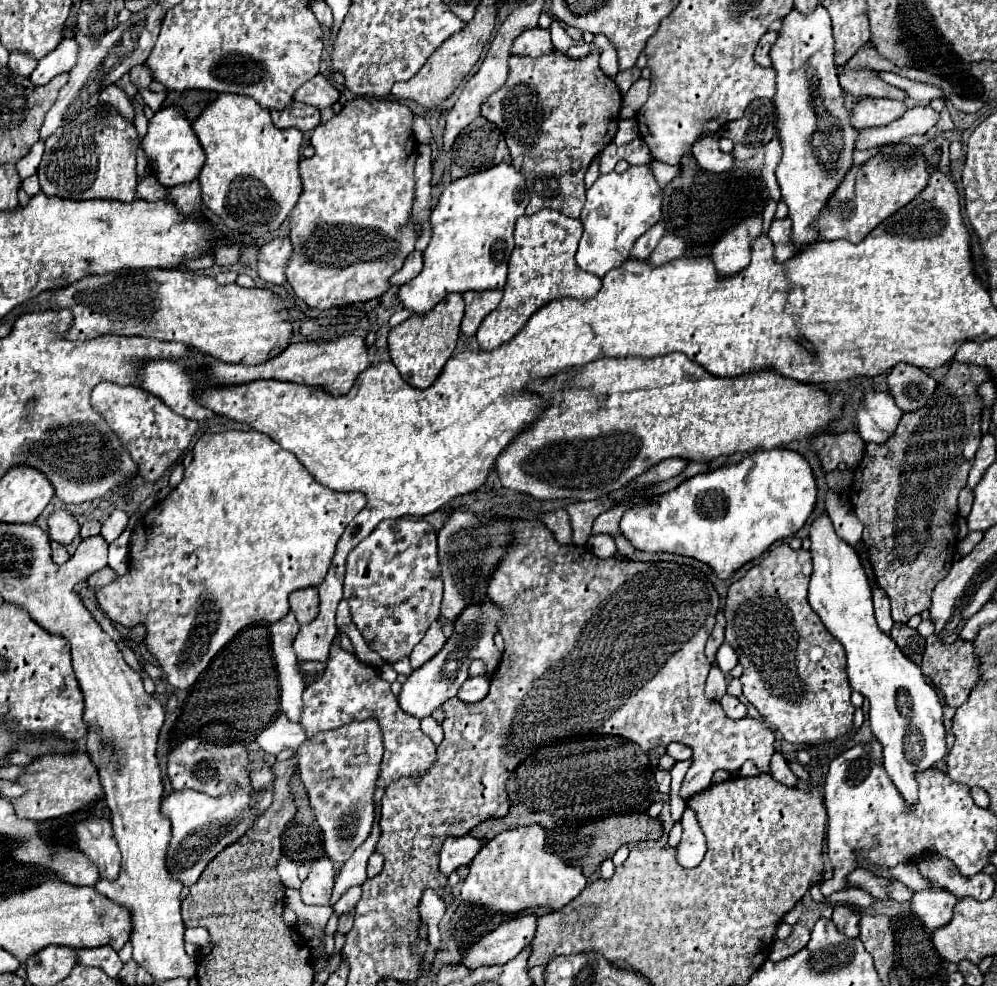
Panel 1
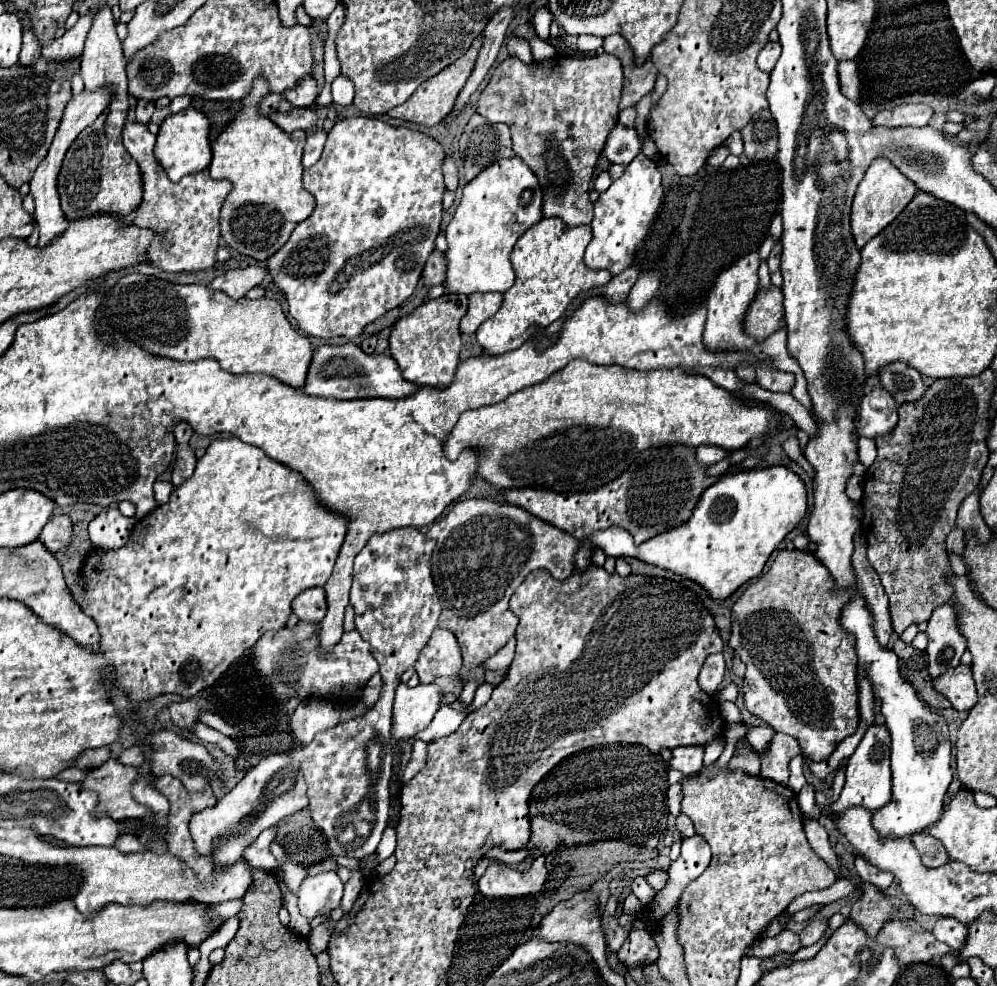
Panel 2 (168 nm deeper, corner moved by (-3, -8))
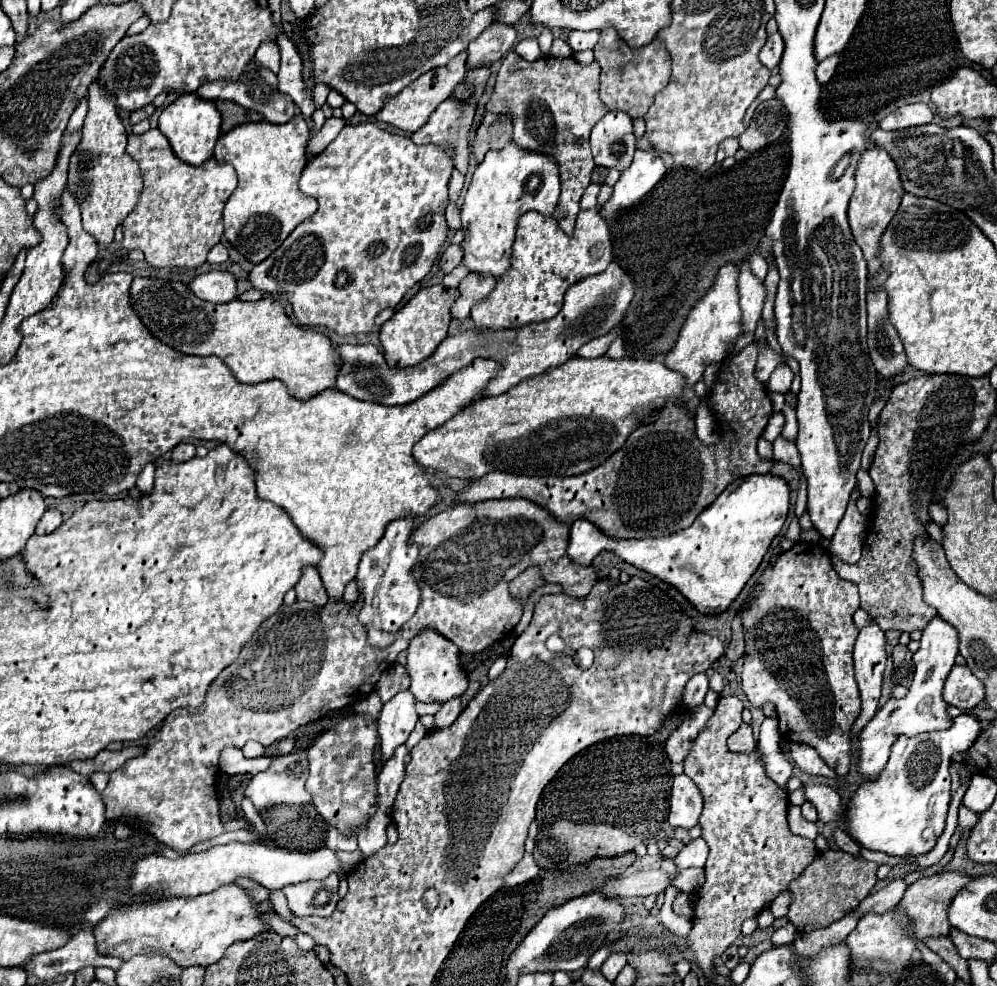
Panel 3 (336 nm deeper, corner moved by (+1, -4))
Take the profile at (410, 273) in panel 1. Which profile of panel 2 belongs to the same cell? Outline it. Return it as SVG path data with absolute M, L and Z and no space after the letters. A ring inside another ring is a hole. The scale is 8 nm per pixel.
M434 250L426 262L424 272L422 272L424 286L428 286L428 288L438 286L444 282L444 278L446 278L446 256L444 256L444 252Z

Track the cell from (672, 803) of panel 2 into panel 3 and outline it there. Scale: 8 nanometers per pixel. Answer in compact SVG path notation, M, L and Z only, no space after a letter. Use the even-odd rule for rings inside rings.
M680 774L674 778L672 794L670 794L670 814L668 822L680 828L692 828L698 824L698 816L702 812L702 798L694 782Z

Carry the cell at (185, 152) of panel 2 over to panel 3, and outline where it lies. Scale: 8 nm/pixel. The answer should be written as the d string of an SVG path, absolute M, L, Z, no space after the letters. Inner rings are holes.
M182 94L178 100L168 104L158 118L160 132L168 138L172 152L186 164L200 166L212 158L216 138L220 134L220 112L208 100L202 100L194 94Z

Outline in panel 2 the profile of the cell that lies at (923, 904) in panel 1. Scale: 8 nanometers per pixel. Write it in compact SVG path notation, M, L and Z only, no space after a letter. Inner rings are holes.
M940 918L934 926L934 936L958 952L966 944L968 928L964 924L958 924L954 918Z

